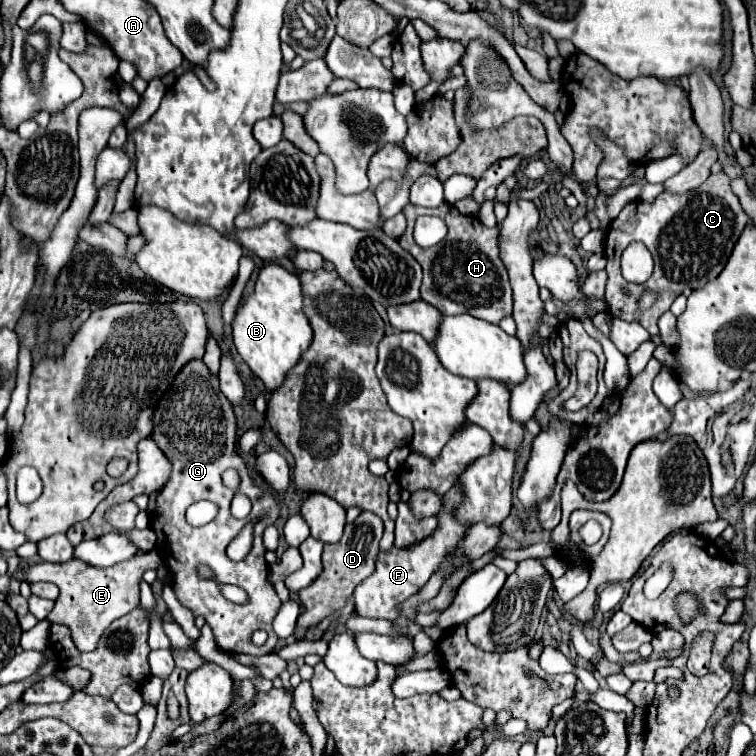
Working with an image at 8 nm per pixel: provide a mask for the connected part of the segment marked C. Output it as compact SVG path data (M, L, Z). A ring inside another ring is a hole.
M723 171L709 175L707 181L701 187L693 189L691 193L685 195L659 193L653 203L643 203L643 201L627 203L621 215L611 221L605 241L605 259L609 273L605 299L611 307L611 315L623 321L637 321L651 335L659 335L659 327L657 327L659 317L665 311L669 311L669 305L683 293L685 287L699 289L719 277L747 221L749 217L741 209L737 195L731 191L729 177ZM629 241L641 241L655 259L655 271L651 279L643 285L627 283L621 275L619 261ZM623 287L631 291L629 297L623 295L621 291ZM645 291L657 293L657 301L653 303L651 309L641 313L637 305Z

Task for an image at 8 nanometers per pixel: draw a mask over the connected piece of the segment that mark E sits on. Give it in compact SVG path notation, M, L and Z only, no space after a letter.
M157 551L137 553L135 557L121 561L113 567L99 569L83 563L79 559L71 559L67 563L37 563L25 569L23 579L27 583L35 581L51 581L61 593L55 601L55 609L47 617L51 623L61 623L71 629L71 639L79 651L93 651L97 647L99 637L109 627L111 621L131 613L139 605L139 581L147 569L159 567L161 557Z

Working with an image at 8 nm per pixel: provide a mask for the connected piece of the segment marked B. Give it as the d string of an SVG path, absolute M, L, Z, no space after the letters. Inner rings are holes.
M267 263L255 283L255 293L249 295L243 307L237 307L233 319L233 341L255 377L265 383L267 391L279 389L287 373L301 359L303 351L311 345L313 331L303 311L301 281L277 263Z

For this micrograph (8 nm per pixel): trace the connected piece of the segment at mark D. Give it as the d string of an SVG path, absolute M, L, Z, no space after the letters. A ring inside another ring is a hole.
M363 511L353 523L345 525L345 533L341 541L333 545L325 545L323 549L323 573L303 591L299 591L299 601L303 605L303 611L297 621L297 627L309 629L316 626L325 617L335 615L341 611L349 597L353 595L353 589L375 571L375 559L379 553L379 539L383 535L383 521L375 517L369 511Z

